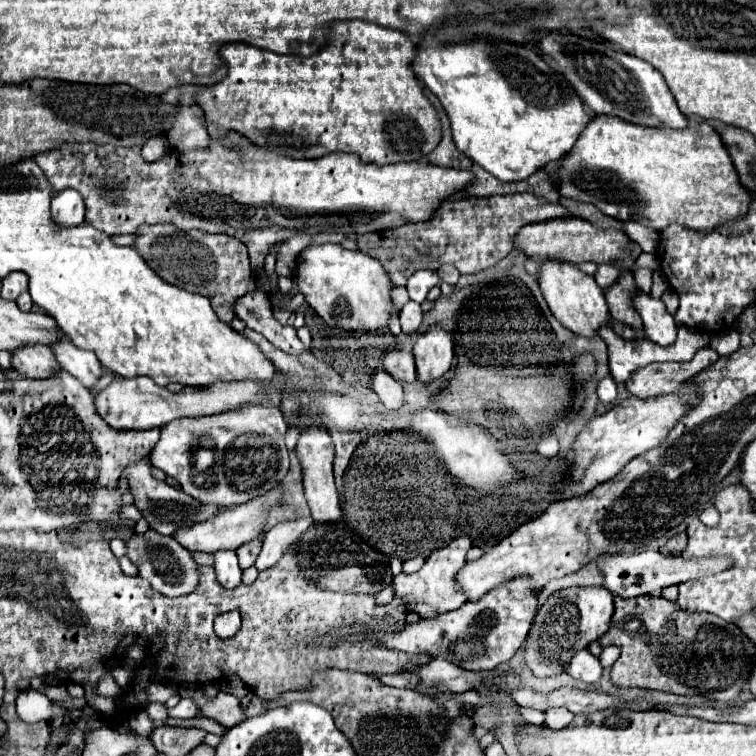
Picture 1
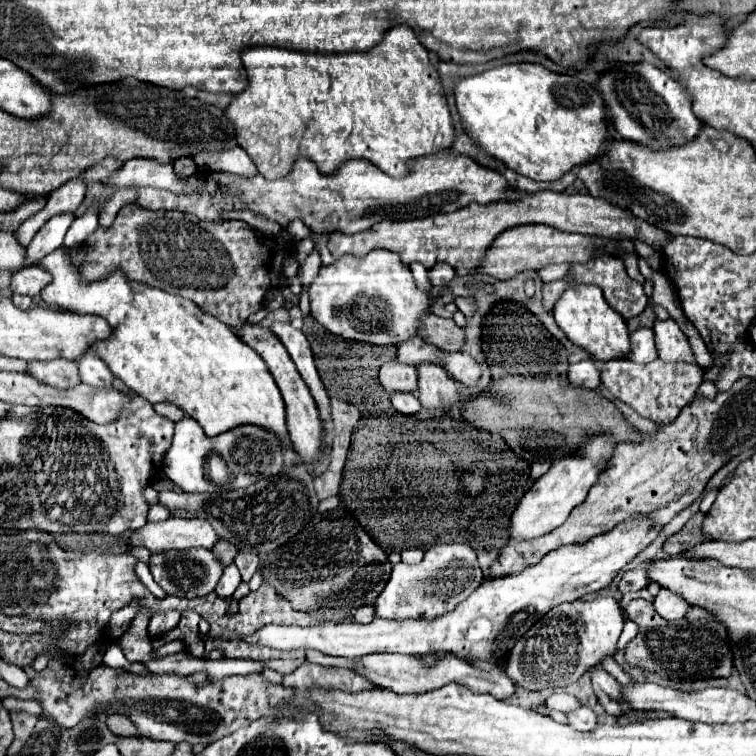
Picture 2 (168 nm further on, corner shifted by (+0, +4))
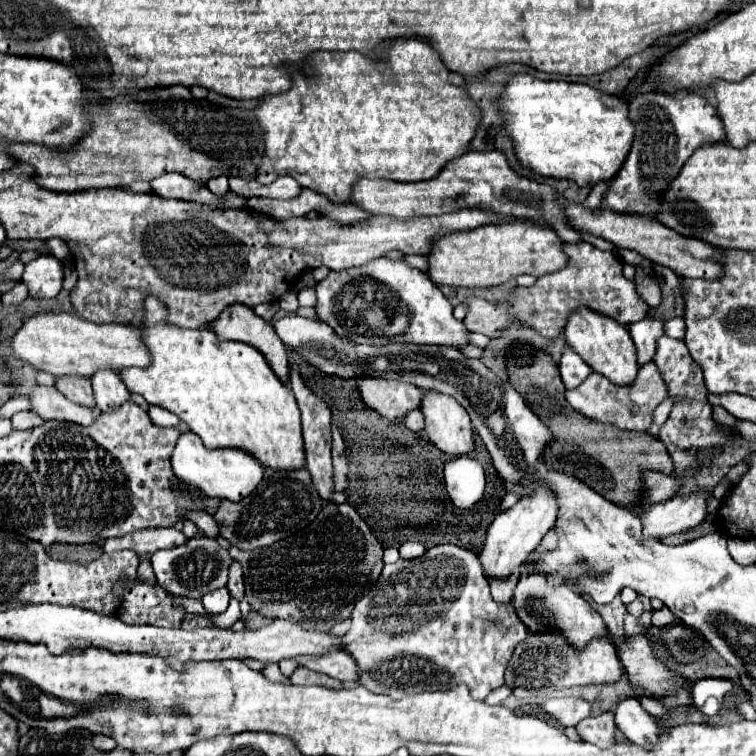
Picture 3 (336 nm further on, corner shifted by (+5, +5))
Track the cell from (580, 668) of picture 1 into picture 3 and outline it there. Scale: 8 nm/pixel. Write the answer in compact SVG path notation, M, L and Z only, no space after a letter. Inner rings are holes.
M620 697L612 713L616 727L626 735L628 741L644 745L644 749L650 749L656 743L660 727L656 725L654 717L640 707L636 697Z

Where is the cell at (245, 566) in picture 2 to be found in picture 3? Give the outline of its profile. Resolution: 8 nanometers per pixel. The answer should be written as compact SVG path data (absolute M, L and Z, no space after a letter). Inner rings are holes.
M232 561L232 565L230 565L228 589L230 589L232 597L242 601L242 597L244 597L244 577L242 577L242 565L238 561Z

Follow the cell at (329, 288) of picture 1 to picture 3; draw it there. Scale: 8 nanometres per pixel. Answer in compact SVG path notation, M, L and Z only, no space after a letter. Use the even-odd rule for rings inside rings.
M380 257L380 259L374 259L370 261L368 265L364 267L352 267L352 269L342 269L342 271L330 271L326 279L322 279L318 285L316 285L316 295L318 295L318 301L316 301L316 313L318 313L318 319L324 321L326 325L330 325L340 337L348 337L350 341L354 343L368 343L368 345L390 345L390 343L414 343L414 345L448 345L448 347L460 347L460 345L466 345L468 343L468 331L464 327L462 321L456 321L454 315L452 315L452 305L450 301L444 297L444 293L438 289L436 283L430 281L430 277L410 265L406 265L404 261L398 261L398 259L388 259L388 257Z

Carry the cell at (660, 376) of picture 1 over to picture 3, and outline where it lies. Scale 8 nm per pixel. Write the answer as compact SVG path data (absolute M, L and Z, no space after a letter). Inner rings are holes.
M650 361L638 369L636 379L630 385L618 387L616 383L604 379L600 373L590 373L586 381L572 389L566 391L566 401L584 413L586 417L594 417L602 423L612 423L620 429L632 429L632 431L648 431L648 427L654 423L652 413L654 409L668 397L668 385L664 385L662 373L656 369L656 363Z

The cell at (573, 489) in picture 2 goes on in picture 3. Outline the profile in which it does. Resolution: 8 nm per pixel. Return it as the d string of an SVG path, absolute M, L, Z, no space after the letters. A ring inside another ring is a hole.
M542 481L536 483L532 495L522 497L514 507L502 511L490 525L488 535L486 535L486 543L478 555L482 567L484 567L484 575L492 575L492 577L508 577L512 573L512 569L516 569L518 565L522 565L528 557L530 551L536 549L536 545L540 543L540 539L544 537L544 533L548 529L554 527L558 517L558 497L556 491L550 489L548 485L544 485Z

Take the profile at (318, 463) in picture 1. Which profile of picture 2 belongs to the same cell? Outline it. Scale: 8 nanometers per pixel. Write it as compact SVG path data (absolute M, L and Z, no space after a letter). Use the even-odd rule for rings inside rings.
M243 324L241 328L235 330L235 334L247 346L257 350L261 354L261 358L265 360L265 364L269 366L269 370L271 370L271 374L273 374L273 378L275 378L281 394L283 394L285 406L287 406L287 428L289 428L293 448L307 464L311 464L321 454L321 418L317 414L317 406L313 402L313 396L309 394L305 382L301 382L301 376L299 376L295 364L293 364L291 356L287 354L281 340L275 334L271 334L269 328L263 328L259 324Z

